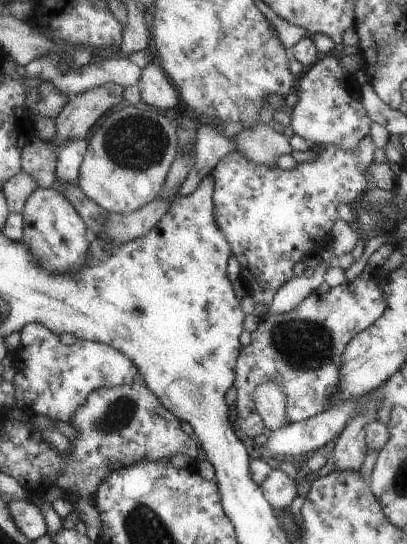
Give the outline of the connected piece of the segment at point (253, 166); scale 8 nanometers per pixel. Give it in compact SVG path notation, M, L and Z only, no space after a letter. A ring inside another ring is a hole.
M369 135L362 139L355 152L343 151L336 145L314 144L313 148L317 148L314 160L297 163L290 170L255 163L236 150L222 157L212 172L217 184L213 199L218 226L230 241L247 292L258 304L270 305L276 292L295 277L294 266L298 262L306 255L318 255L330 246L333 242L332 228L340 219L338 206L343 202L354 207L369 192L370 182L364 174L375 163L376 150L376 144Z

